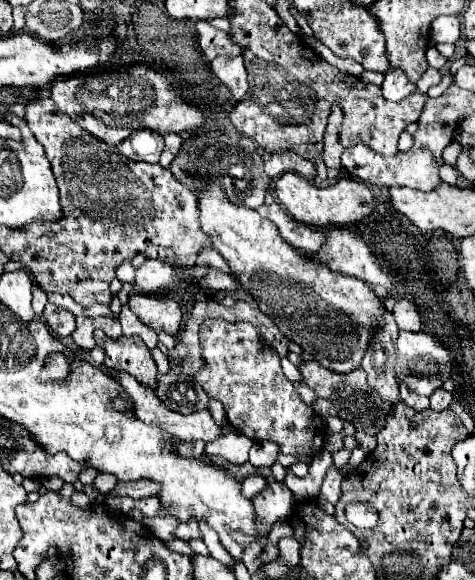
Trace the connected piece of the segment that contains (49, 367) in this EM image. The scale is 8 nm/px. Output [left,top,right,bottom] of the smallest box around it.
[40,353,70,379]

